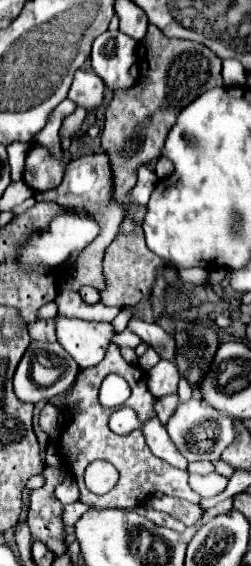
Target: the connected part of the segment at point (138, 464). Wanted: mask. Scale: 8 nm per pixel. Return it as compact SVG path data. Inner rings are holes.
M114 343L109 345L107 352L105 352L105 358L97 366L81 370L77 374L77 380L71 386L71 390L65 392L65 394L61 394L61 396L57 396L59 410L69 410L71 406L75 408L73 420L71 418L65 420L65 426L61 430L61 438L59 438L61 452L59 454L61 454L61 460L63 460L65 468L67 468L67 472L73 474L73 478L79 484L79 502L89 504L89 506L99 506L99 508L107 508L107 506L137 508L147 498L151 498L155 494L167 494L167 496L177 496L177 498L183 498L183 500L189 500L189 502L197 504L201 500L201 496L191 490L191 486L187 482L187 478L189 478L187 470L173 468L171 464L167 464L161 458L153 456L153 452L145 444L145 438L143 438L141 430L133 430L129 436L119 436L119 434L115 434L109 428L111 410L103 408L99 404L98 399L100 385L107 374L119 374L119 376L123 376L129 382L131 396L129 396L129 400L127 400L125 406L133 408L137 412L139 420L147 420L147 418L155 416L155 410L153 410L155 398L147 390L145 372L139 366L135 366L135 364L127 364L123 360L119 348ZM93 460L107 460L119 472L119 482L117 482L117 486L109 494L97 496L91 490L87 490L85 484L83 484L83 472L85 472L87 464L91 464Z

